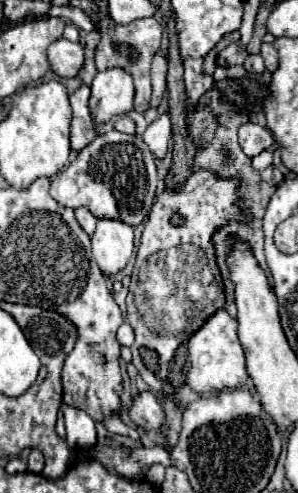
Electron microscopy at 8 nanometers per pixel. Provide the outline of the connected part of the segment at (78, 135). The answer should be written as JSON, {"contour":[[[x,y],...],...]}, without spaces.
{"contour":[[[81,86],[77,92],[69,96],[73,108],[73,122],[71,122],[71,150],[79,152],[89,146],[97,136],[97,124],[89,110],[89,86]]]}

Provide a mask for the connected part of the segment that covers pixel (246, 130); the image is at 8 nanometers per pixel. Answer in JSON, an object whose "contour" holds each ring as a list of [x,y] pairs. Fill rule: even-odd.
{"contour":[[[247,122],[239,128],[239,144],[249,158],[255,158],[263,150],[271,148],[273,142],[275,142],[273,134],[267,128],[261,128],[253,122]]]}

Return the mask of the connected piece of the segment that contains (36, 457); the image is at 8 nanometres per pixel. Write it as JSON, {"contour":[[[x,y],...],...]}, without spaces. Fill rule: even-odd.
{"contour":[[[31,450],[27,470],[33,472],[33,474],[41,474],[41,470],[43,470],[43,454],[39,450]]]}

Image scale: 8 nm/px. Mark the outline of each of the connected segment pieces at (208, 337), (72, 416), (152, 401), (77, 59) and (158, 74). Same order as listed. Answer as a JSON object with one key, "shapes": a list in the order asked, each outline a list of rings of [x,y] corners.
{"shapes":[[[[225,310],[217,312],[217,316],[213,316],[213,320],[207,320],[203,324],[203,328],[189,338],[189,360],[191,360],[191,368],[187,372],[187,384],[197,392],[219,392],[221,388],[243,386],[247,380],[247,370],[245,370],[243,348],[237,338],[237,320],[231,318]]],[[[61,402],[61,410],[65,414],[65,426],[67,426],[67,442],[73,448],[89,448],[97,444],[97,434],[95,434],[95,420],[87,414],[81,412],[79,408],[73,408],[65,402]]],[[[139,392],[133,396],[127,414],[137,426],[145,430],[159,430],[165,422],[165,412],[151,392]]],[[[65,38],[55,40],[47,54],[51,70],[61,78],[77,76],[83,66],[83,46],[79,42],[69,42]]],[[[157,54],[151,64],[151,82],[153,82],[153,96],[151,106],[159,106],[163,90],[165,90],[165,74],[167,74],[167,58],[165,54]]]]}

